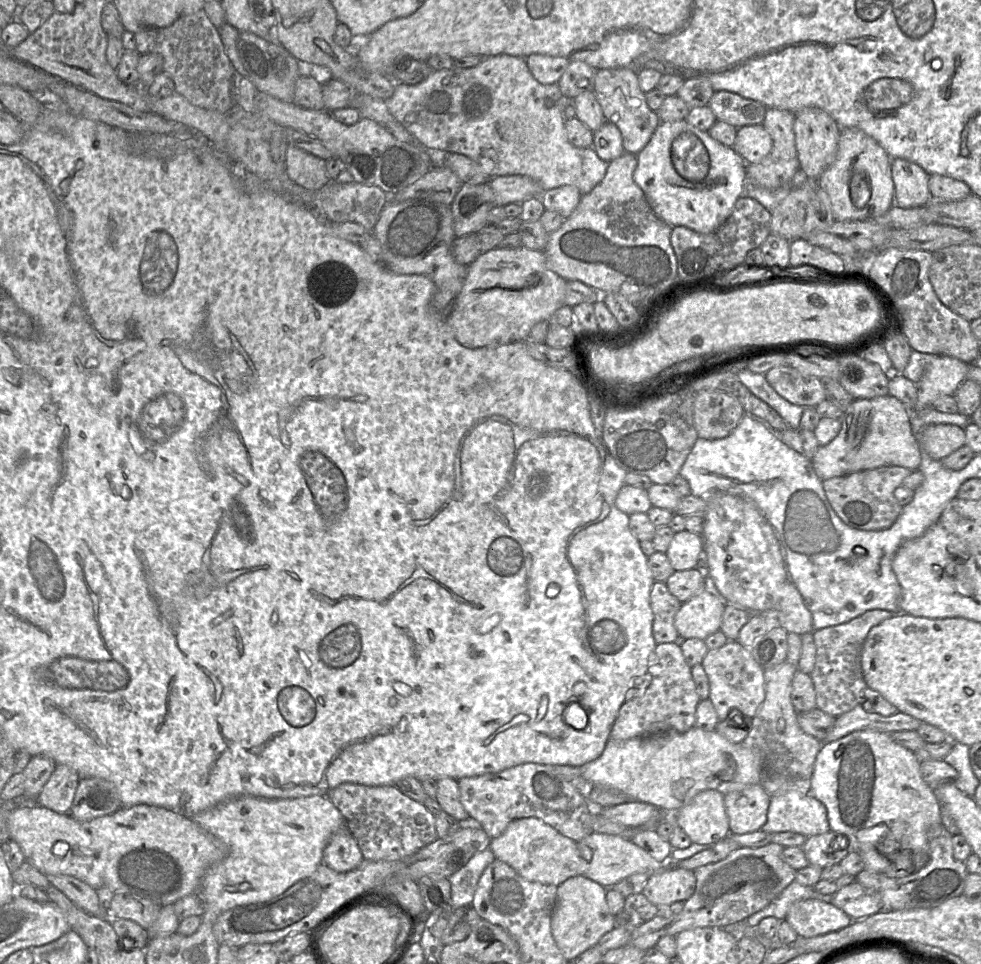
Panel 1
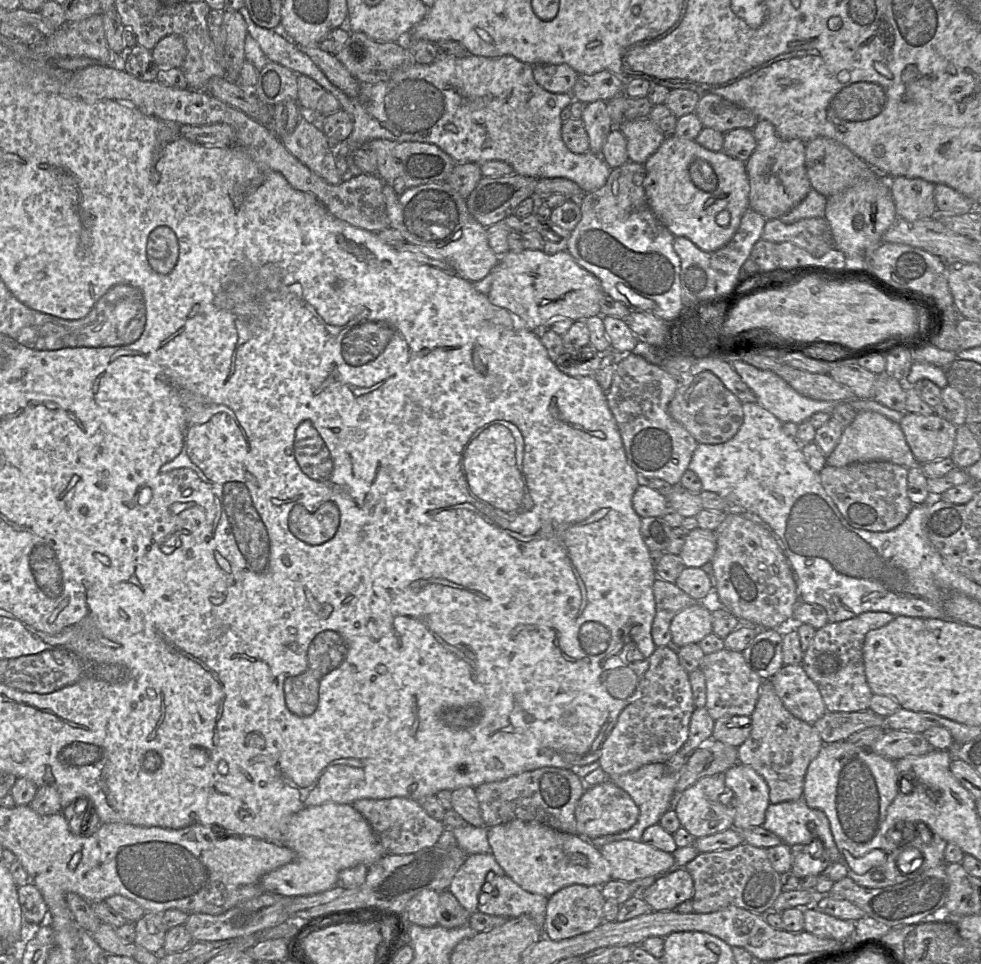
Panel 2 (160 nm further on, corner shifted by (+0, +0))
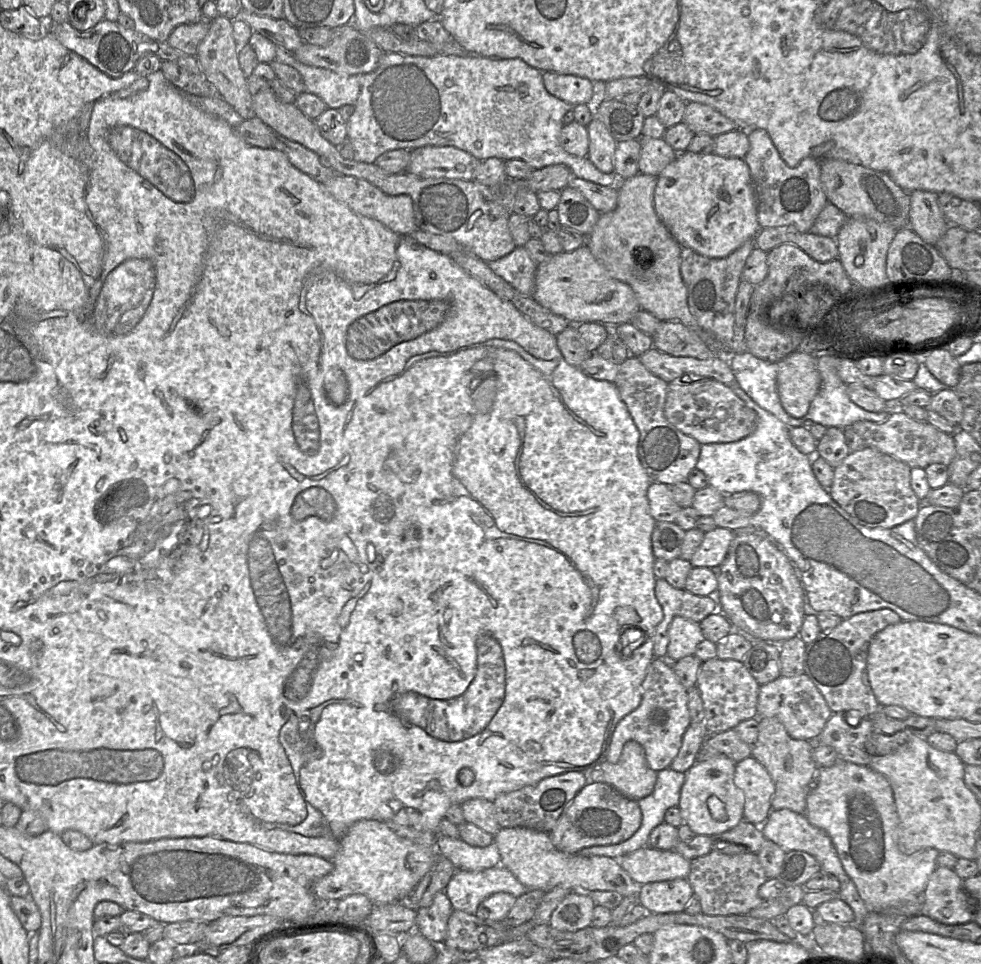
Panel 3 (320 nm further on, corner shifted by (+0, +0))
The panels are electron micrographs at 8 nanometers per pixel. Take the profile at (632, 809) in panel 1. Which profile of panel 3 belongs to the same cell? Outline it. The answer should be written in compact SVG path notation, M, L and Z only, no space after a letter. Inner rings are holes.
M593 782L576 794L549 834L558 850L575 854L591 846L627 840L639 829L641 820L642 814L636 800L625 797L606 782Z

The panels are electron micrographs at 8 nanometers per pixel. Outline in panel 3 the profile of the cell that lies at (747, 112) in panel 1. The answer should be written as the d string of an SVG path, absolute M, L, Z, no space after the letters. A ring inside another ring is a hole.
M698 102L687 103L682 122L695 134L708 134L712 137L740 129L734 121L716 109Z

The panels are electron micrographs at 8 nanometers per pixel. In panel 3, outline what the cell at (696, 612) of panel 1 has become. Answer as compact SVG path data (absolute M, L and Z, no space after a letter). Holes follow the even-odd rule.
M676 616L668 627L669 643L667 656L674 661L695 653L704 635L698 622Z

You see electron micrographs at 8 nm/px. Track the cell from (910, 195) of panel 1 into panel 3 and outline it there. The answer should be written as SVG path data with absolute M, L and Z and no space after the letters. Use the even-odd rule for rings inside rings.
M926 190L910 192L909 228L934 245L944 235L949 222L938 203L938 194Z

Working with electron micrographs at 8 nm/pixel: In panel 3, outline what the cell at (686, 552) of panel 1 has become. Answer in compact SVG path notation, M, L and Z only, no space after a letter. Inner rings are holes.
M716 527L704 534L703 541L690 559L693 567L715 567L724 561L735 532Z

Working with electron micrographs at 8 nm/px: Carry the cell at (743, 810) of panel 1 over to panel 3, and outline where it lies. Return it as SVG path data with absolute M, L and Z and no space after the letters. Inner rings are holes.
M750 756L736 763L734 783L744 794L744 820L761 826L772 811L775 784L771 776Z

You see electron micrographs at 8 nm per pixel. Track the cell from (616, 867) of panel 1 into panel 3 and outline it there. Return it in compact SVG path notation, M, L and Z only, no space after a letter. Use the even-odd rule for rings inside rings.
M648 845L615 860L639 885L684 879L690 872L689 859L673 850L660 850Z

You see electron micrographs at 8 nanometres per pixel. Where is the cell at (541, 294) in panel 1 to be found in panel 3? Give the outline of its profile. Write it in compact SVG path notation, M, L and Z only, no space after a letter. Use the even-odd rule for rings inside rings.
M585 244L572 252L561 252L552 255L549 260L537 265L535 289L532 298L550 312L567 319L570 324L596 322L605 326L617 326L630 322L633 315L641 310L632 288L613 278L605 267L596 260Z

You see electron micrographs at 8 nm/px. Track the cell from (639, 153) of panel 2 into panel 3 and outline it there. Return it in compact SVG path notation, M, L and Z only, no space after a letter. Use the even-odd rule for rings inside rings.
M640 137L641 152L639 172L658 177L663 169L673 162L678 153L663 138Z

